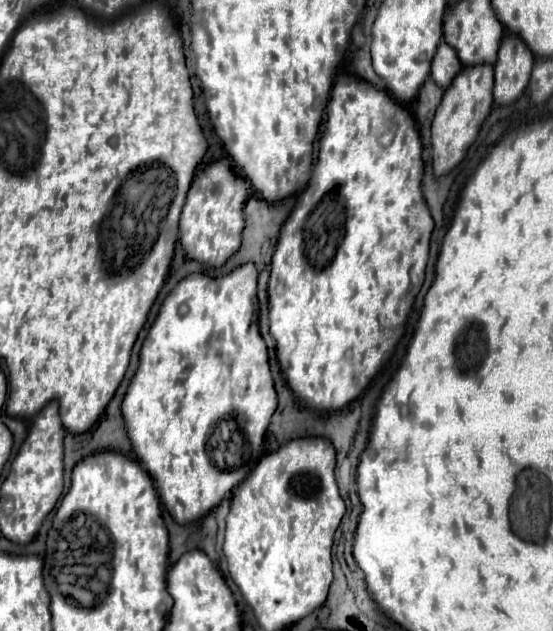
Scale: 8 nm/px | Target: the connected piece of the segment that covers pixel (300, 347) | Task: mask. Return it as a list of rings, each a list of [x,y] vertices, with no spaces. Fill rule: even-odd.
[[[338,76],[332,96],[326,108],[328,120],[320,138],[320,152],[318,162],[312,168],[312,178],[304,192],[298,196],[298,202],[288,216],[286,224],[280,230],[280,238],[276,244],[276,252],[272,256],[272,270],[270,270],[270,284],[268,284],[268,300],[270,300],[270,334],[276,340],[276,354],[282,368],[282,374],[294,392],[294,396],[306,404],[308,408],[314,408],[318,412],[338,412],[350,406],[362,392],[368,388],[376,372],[386,362],[386,354],[390,348],[394,348],[400,338],[404,336],[404,324],[410,314],[410,304],[414,304],[426,272],[428,262],[428,248],[430,248],[430,234],[434,228],[434,220],[430,216],[430,210],[426,206],[424,194],[422,194],[422,176],[424,176],[424,162],[422,162],[422,140],[418,136],[416,124],[406,108],[402,108],[398,102],[394,102],[386,92],[380,92],[372,88],[368,82],[362,82],[358,78],[350,76]],[[394,124],[394,136],[384,142],[384,134],[392,134]]]

